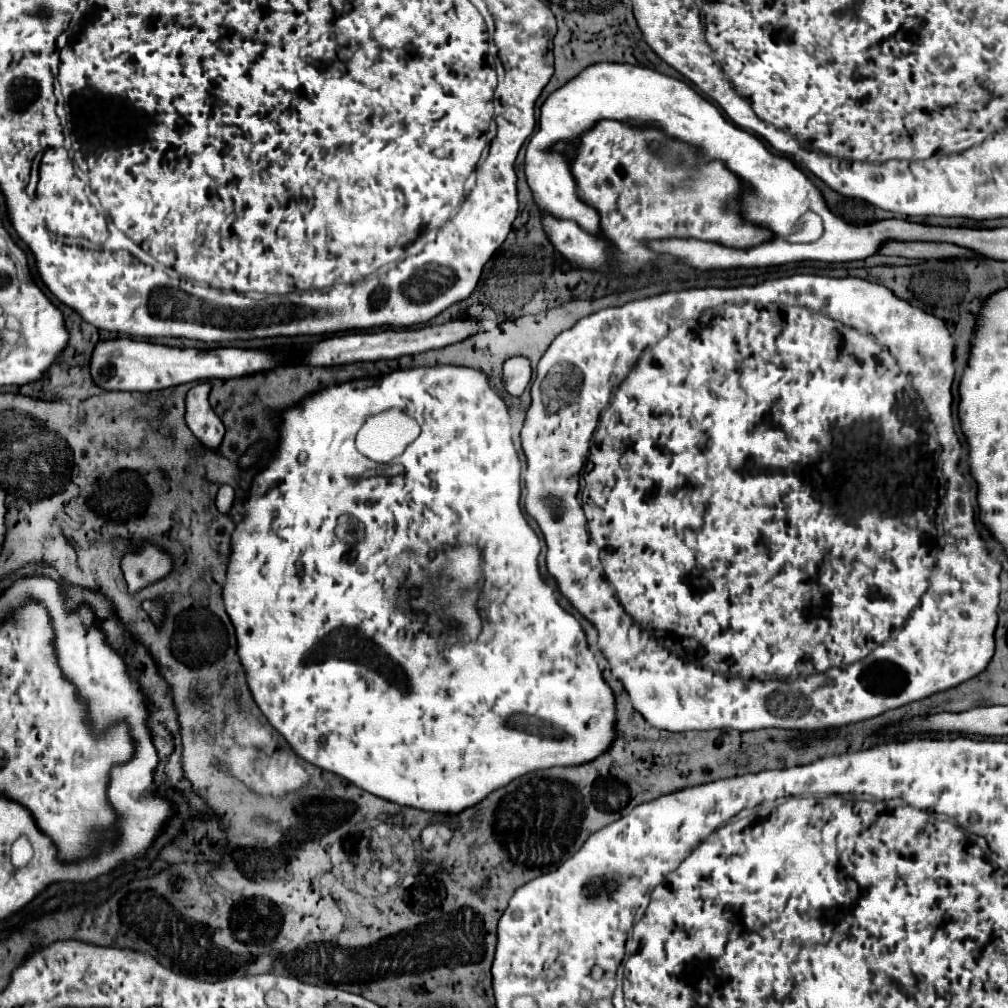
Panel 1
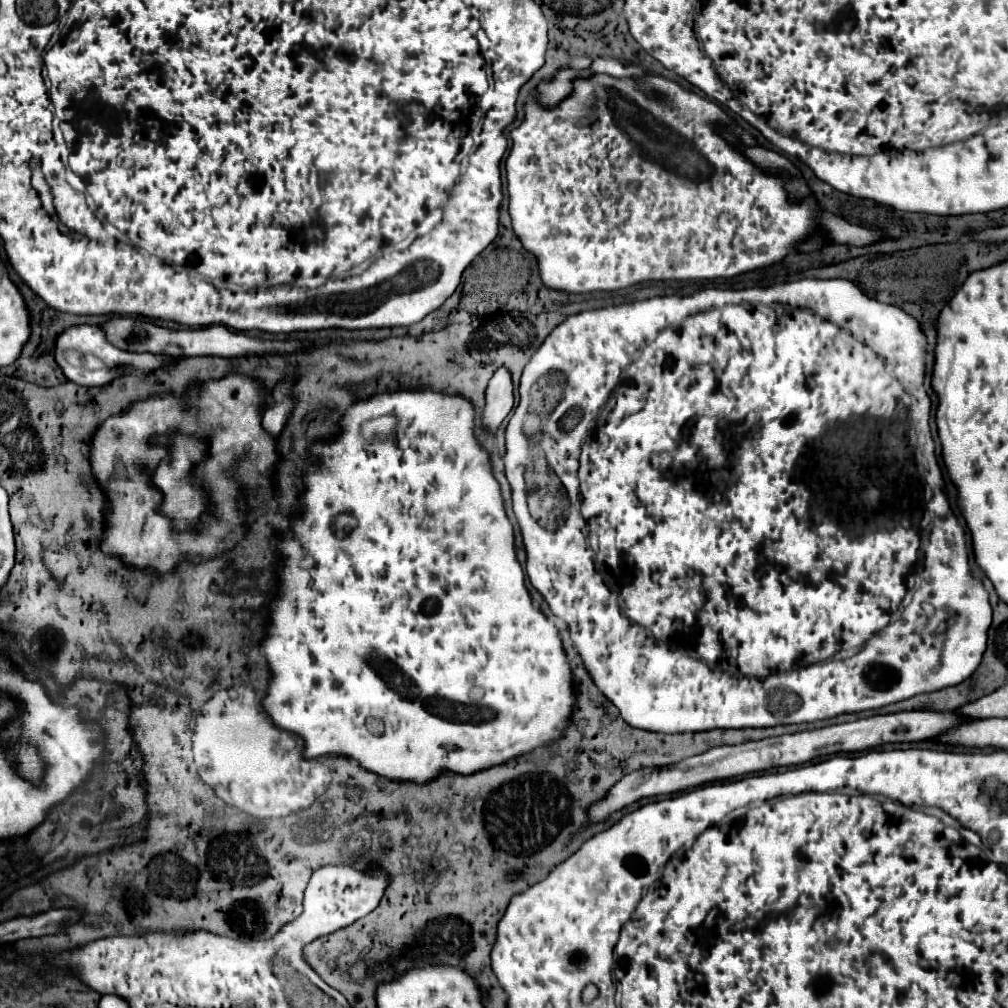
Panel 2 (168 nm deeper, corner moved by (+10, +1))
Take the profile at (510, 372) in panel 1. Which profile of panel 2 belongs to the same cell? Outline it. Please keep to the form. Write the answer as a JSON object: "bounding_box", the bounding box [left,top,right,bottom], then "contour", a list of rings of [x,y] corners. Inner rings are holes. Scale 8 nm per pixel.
{"bounding_box":[481,369,513,433],"contour":[[[499,369],[487,387],[485,393],[485,409],[481,417],[481,427],[487,433],[495,433],[503,419],[513,409],[513,383],[507,369]]]}

